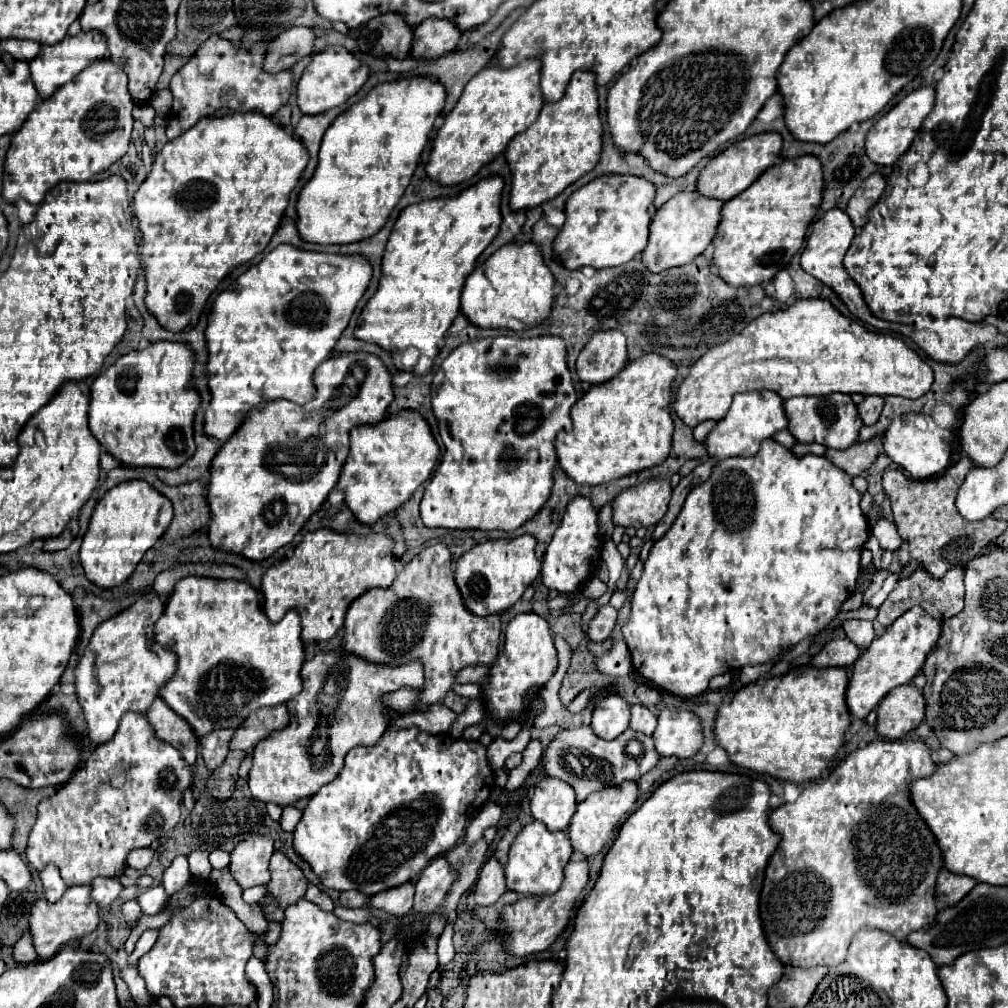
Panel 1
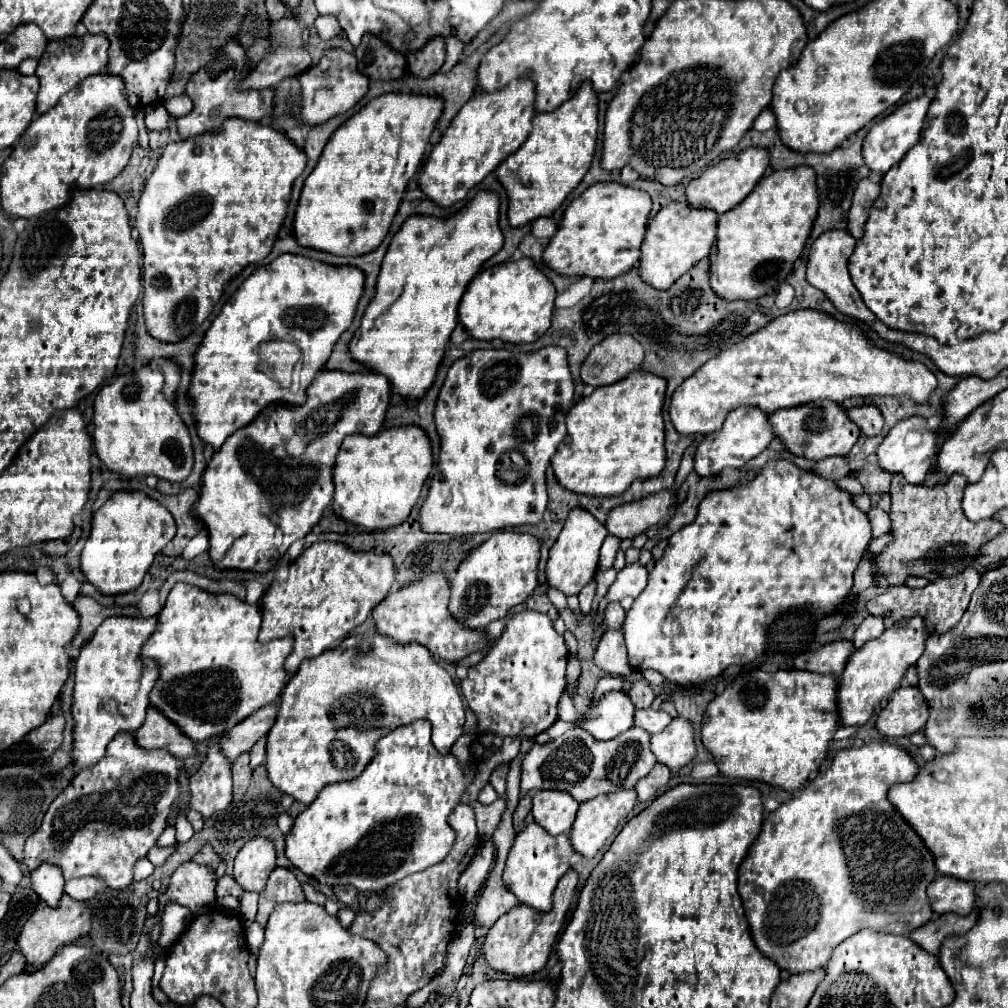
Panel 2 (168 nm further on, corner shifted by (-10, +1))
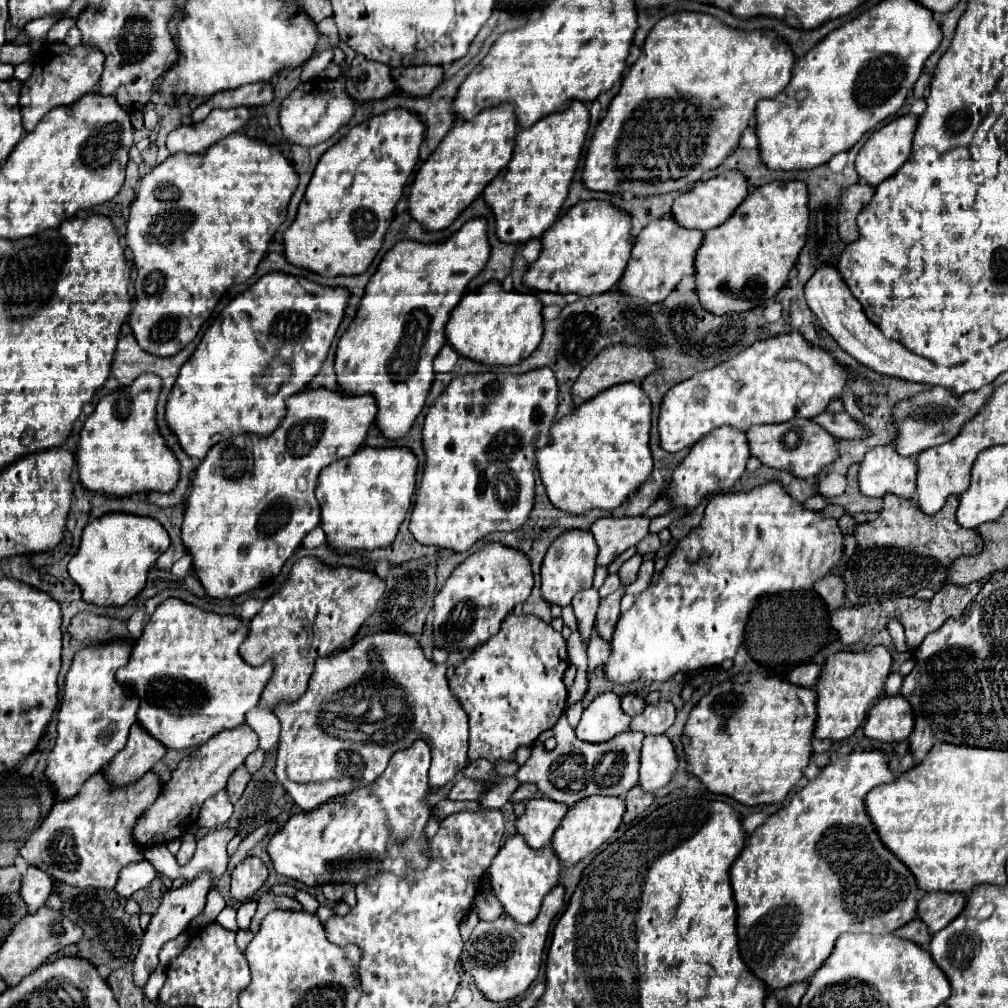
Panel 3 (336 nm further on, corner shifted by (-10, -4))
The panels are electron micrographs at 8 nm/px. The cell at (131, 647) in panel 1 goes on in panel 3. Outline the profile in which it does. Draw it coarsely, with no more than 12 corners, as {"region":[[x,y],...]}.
{"region":[[132,644],[76,652],[44,782],[70,800],[124,746]]}

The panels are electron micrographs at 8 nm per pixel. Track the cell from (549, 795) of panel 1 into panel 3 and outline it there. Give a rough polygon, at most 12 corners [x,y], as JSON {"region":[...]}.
{"region":[[532,798],[514,820],[534,850],[550,844],[568,806]]}

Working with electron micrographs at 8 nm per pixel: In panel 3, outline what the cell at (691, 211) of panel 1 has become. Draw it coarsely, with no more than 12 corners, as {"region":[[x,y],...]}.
{"region":[[652,220],[620,290],[662,302],[694,274],[704,232]]}

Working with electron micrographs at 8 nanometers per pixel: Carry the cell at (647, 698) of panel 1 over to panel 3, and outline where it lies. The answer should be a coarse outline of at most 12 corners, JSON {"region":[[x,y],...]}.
{"region":[[634,694],[622,696],[622,710],[636,716],[646,702]]}

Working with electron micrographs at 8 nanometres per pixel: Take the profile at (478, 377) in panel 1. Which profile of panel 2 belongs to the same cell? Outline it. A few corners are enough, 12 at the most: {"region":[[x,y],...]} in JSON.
{"region":[[476,349],[436,401],[428,533],[540,523],[568,353]]}

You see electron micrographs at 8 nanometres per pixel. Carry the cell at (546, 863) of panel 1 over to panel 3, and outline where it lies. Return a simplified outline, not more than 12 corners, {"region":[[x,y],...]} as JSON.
{"region":[[508,838],[490,866],[504,914],[528,924],[558,884],[550,846]]}

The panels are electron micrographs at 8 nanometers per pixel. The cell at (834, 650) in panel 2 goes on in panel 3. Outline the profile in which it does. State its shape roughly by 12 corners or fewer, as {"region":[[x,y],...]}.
{"region":[[800,664],[786,676],[790,684],[814,688],[818,664]]}

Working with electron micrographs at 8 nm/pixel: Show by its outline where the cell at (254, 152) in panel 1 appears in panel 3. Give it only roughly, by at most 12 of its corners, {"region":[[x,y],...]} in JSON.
{"region":[[240,132],[176,154],[126,222],[130,328],[194,340],[284,222],[292,164]]}

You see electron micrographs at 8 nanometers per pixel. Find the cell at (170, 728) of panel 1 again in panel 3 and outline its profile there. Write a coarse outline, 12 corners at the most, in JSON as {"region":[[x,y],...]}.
{"region":[[134,724],[128,744],[104,774],[112,786],[128,786],[164,754]]}

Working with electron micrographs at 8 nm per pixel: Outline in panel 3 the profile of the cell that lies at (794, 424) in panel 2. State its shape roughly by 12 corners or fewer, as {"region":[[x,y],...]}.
{"region":[[808,418],[752,426],[750,454],[794,478],[838,458],[836,438]]}

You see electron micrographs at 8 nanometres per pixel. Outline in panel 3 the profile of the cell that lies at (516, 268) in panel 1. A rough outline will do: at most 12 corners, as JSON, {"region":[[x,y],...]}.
{"region":[[468,292],[446,342],[486,366],[528,358],[544,332],[534,294]]}

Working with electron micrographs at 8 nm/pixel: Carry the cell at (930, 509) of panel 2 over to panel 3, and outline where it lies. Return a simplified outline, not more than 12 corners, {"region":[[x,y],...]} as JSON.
{"region":[[886,494],[856,526],[842,574],[864,606],[938,592],[956,558],[982,550],[958,496],[926,516]]}

